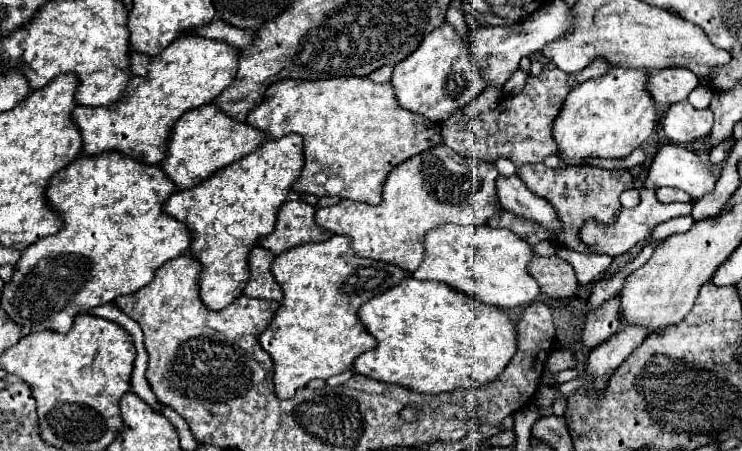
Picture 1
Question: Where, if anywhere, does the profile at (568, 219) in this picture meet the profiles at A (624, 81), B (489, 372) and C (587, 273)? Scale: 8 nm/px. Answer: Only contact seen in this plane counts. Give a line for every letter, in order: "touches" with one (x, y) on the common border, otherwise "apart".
A: touches (575, 165)
B: apart
C: touches (577, 250)

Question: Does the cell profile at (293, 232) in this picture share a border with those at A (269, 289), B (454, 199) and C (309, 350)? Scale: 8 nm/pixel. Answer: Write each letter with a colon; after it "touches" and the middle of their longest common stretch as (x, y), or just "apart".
A: touches (268, 249)
B: touches (320, 225)
C: touches (306, 243)

